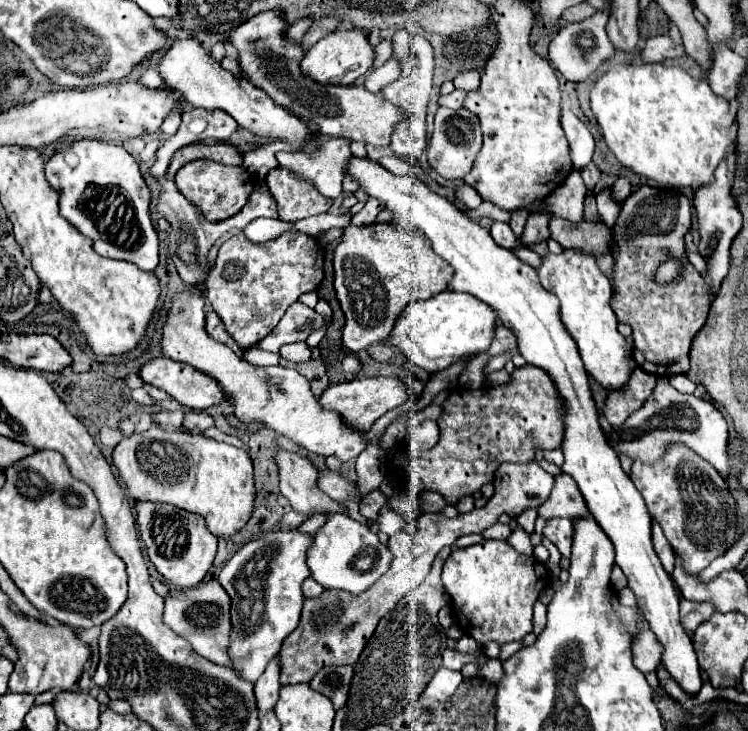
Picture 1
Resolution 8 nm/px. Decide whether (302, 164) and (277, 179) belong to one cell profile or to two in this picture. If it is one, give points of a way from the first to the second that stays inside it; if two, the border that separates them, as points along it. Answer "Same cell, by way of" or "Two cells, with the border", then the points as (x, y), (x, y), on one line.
Two cells, with the border (279, 167), (286, 168), (299, 180), (310, 182), (325, 198), (330, 198), (333, 201)

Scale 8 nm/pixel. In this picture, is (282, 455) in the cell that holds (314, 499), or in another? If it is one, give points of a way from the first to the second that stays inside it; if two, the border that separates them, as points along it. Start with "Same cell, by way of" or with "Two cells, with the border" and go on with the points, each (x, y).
Same cell, by way of (305, 491)

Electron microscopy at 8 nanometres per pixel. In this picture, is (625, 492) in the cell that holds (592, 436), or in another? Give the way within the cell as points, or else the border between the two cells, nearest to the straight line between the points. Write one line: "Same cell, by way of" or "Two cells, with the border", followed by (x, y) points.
Same cell, by way of (611, 464)

